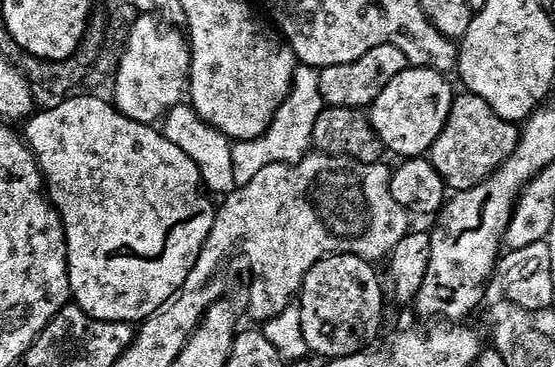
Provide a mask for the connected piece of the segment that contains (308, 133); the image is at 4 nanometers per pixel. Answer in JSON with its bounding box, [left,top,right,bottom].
[231,63,326,186]

